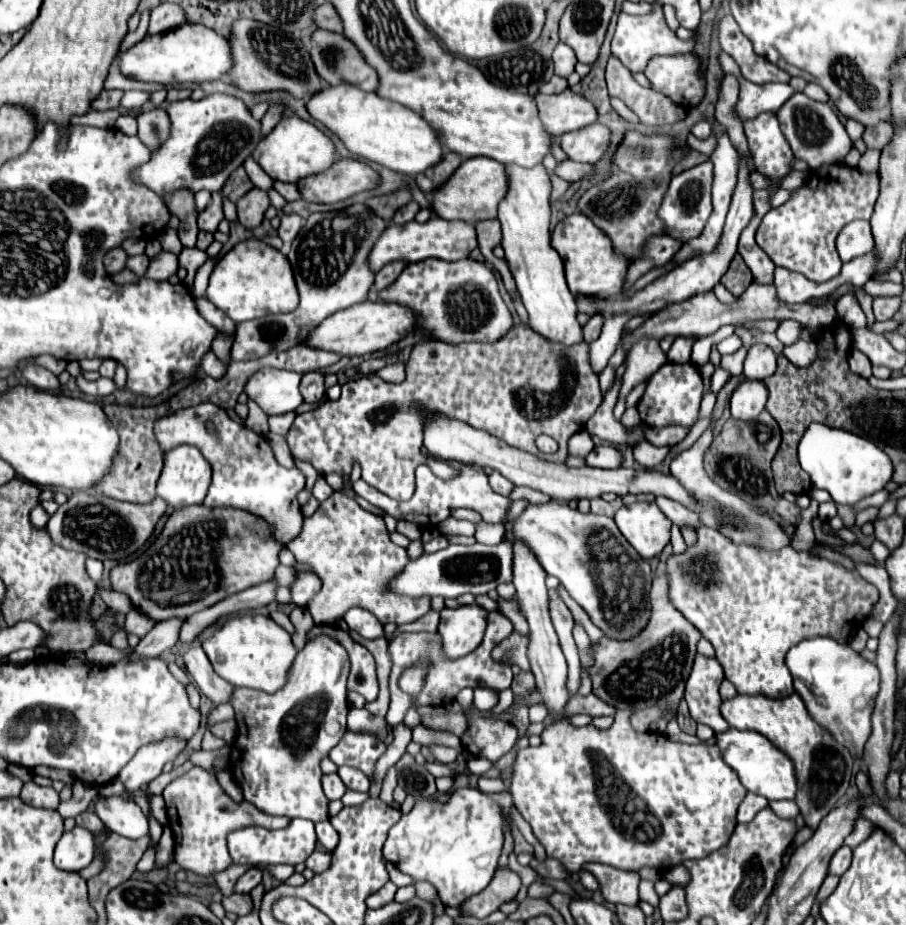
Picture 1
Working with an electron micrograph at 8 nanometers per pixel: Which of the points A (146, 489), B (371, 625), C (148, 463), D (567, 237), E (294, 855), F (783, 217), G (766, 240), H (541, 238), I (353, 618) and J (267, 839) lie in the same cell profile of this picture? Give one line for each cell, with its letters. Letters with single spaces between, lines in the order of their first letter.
A C
B I
D
E J
F G
H

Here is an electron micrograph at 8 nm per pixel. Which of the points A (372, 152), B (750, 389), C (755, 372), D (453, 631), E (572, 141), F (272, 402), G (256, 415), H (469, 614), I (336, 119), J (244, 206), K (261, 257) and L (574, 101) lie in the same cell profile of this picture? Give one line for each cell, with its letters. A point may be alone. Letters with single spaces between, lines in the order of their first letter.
A I
B
C
D H
E
F
G
J
K
L

